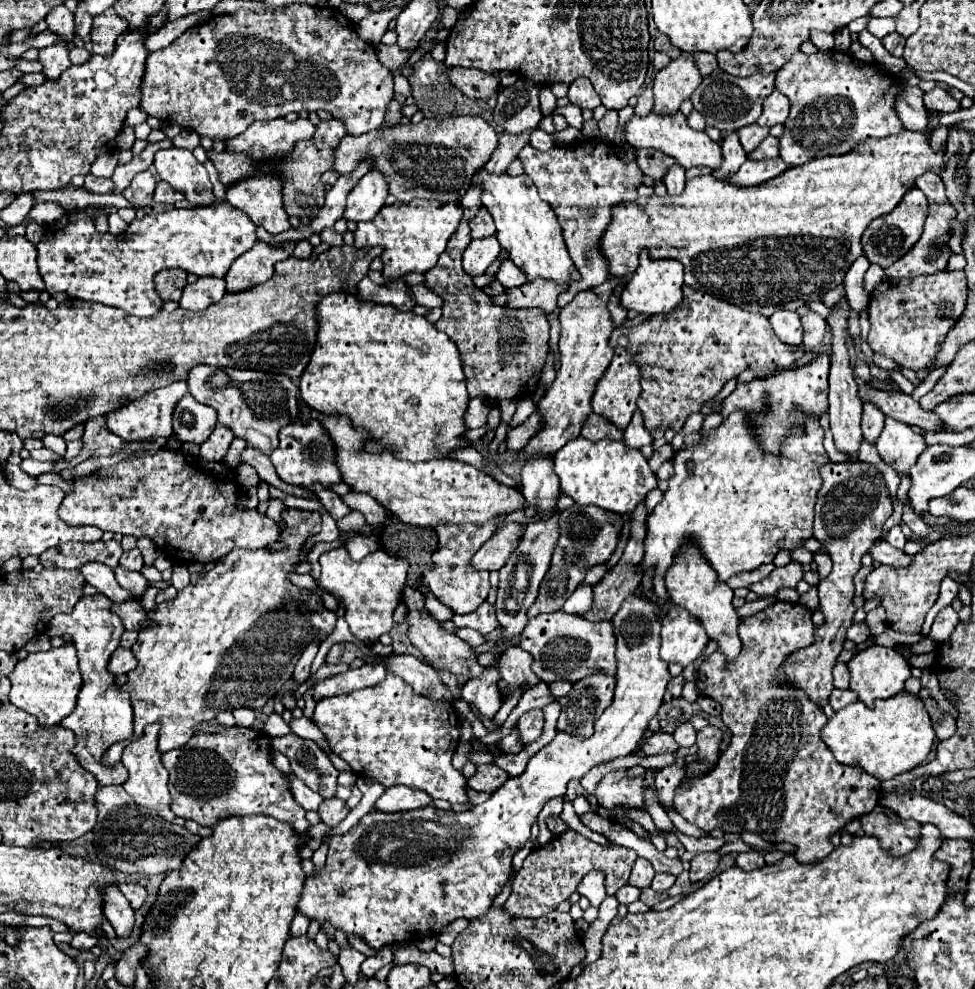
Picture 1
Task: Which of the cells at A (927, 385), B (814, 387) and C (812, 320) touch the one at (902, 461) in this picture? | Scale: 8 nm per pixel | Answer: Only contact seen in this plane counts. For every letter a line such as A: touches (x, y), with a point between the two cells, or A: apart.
A: apart
B: apart
C: apart

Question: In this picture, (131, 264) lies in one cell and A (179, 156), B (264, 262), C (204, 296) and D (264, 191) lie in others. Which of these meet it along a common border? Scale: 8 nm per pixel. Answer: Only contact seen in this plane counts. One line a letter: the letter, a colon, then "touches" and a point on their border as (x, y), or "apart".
A: touches (204, 205)
B: touches (240, 256)
C: touches (211, 277)
D: touches (243, 212)

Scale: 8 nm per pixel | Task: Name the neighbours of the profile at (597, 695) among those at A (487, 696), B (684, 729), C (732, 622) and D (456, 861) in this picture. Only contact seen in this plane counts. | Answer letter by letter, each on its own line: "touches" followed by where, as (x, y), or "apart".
A: apart
B: apart
C: apart
D: touches (597, 717)

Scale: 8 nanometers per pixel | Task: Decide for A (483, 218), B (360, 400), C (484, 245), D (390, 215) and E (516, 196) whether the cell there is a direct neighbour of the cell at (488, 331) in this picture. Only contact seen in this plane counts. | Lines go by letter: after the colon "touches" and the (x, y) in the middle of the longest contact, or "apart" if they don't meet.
A: touches (469, 221)
B: touches (460, 357)
C: touches (461, 261)
D: touches (449, 239)
E: touches (480, 193)

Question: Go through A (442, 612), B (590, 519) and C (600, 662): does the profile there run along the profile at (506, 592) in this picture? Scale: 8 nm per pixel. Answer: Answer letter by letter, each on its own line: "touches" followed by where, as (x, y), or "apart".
A: apart
B: touches (549, 565)
C: touches (523, 628)

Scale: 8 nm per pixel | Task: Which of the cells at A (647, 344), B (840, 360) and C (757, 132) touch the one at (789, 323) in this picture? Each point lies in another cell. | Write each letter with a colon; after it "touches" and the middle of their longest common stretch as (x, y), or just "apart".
A: touches (778, 336)
B: apart
C: apart

